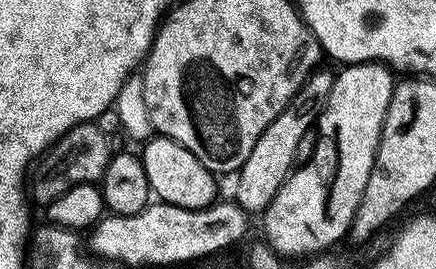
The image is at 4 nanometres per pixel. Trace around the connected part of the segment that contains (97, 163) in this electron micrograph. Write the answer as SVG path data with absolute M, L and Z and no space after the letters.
M89 123L74 127L57 145L53 145L44 154L39 162L40 174L37 175L36 182L34 177L30 185L30 197L35 204L37 201L41 207L47 207L74 187L99 186L103 182L114 156L114 148L112 149L112 141L102 126L100 123Z

